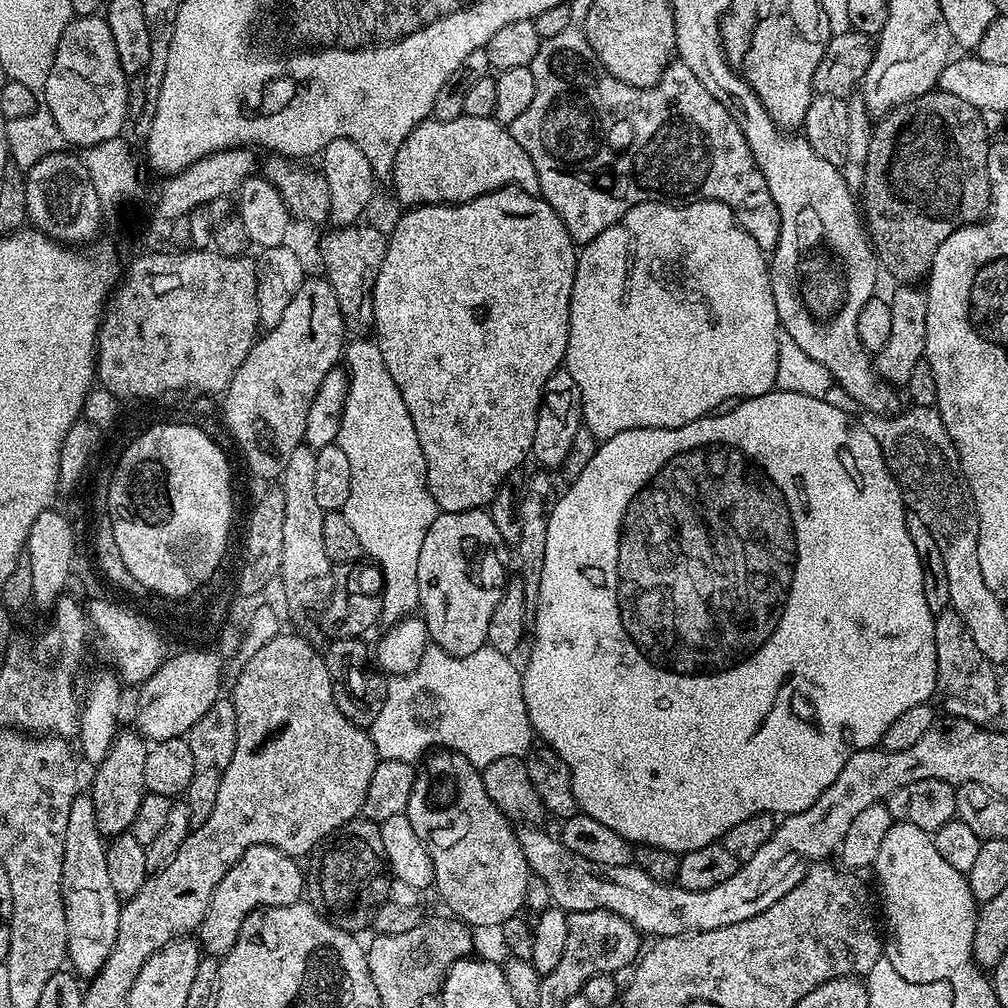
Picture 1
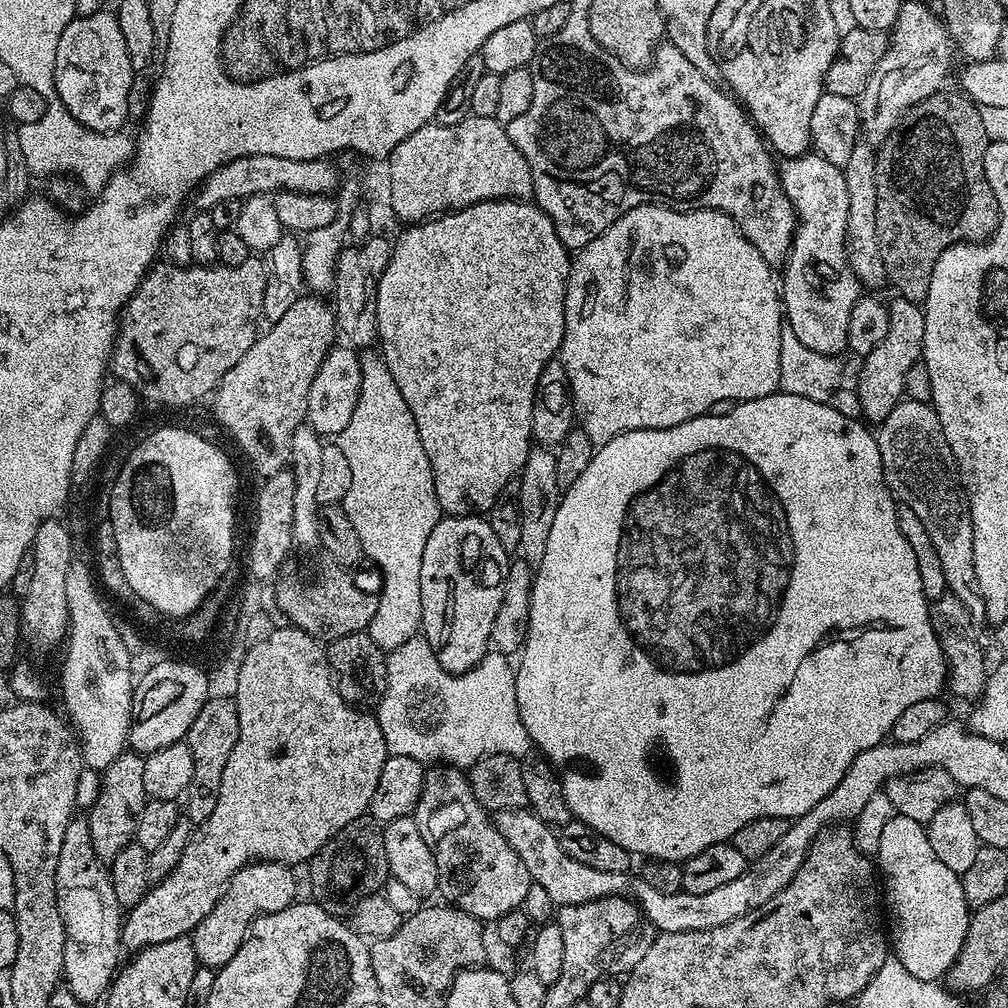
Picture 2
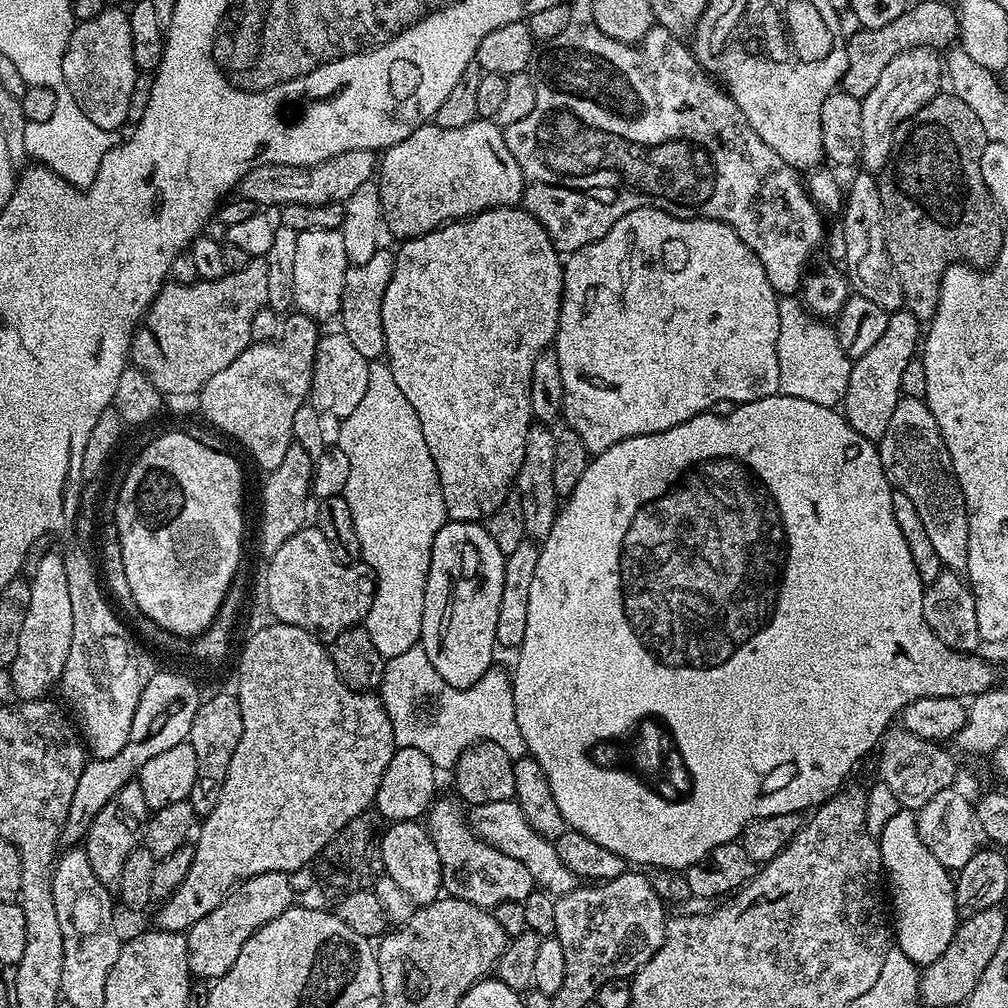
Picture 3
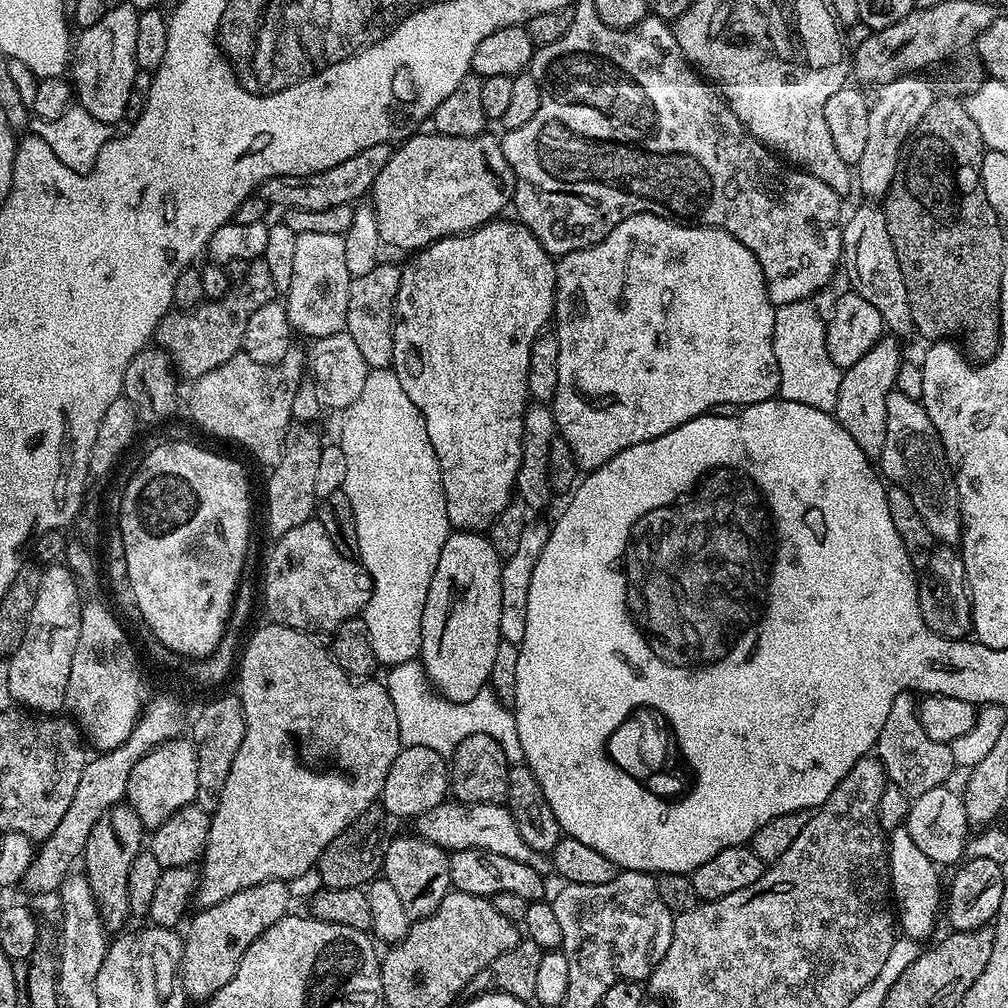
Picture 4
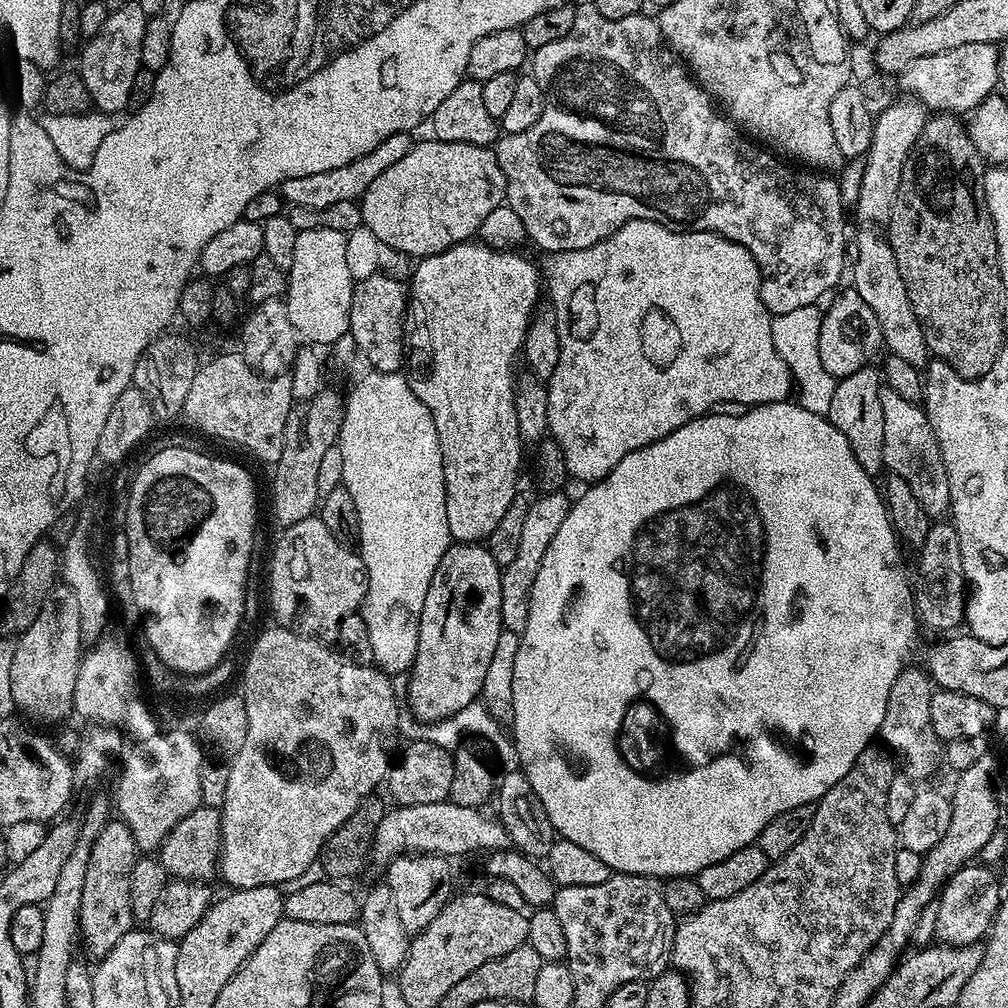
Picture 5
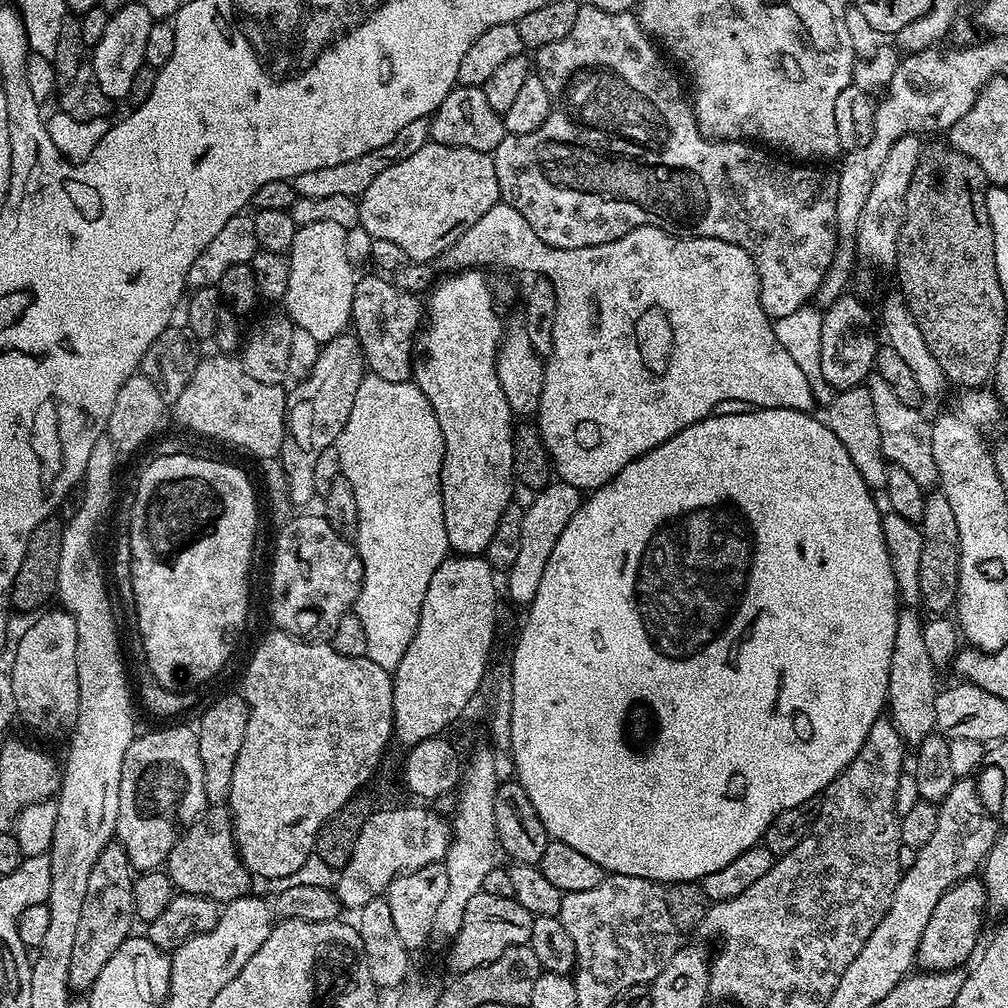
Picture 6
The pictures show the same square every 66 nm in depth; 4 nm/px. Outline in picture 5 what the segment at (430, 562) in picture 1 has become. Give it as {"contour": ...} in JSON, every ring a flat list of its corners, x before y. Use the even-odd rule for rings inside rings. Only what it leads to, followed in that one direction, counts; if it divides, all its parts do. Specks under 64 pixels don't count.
{"contour":[[453,542,442,554,434,578,430,578,430,590,426,590,426,606,422,606,422,618,418,630,418,650,407,673,408,704,421,722,445,719,458,714,464,707,477,703,484,679,492,668,496,647,502,637,502,582,501,565,494,562,490,550,480,542]]}

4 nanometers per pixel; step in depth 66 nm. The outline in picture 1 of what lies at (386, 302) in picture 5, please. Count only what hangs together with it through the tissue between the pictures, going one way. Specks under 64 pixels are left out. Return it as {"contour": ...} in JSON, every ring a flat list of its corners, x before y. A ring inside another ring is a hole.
{"contour":[[365,222,333,227,329,231,320,244,323,275,338,298,345,333,356,338,367,337,374,328,374,282,378,282,378,270,382,270,382,258,386,258,388,237]]}

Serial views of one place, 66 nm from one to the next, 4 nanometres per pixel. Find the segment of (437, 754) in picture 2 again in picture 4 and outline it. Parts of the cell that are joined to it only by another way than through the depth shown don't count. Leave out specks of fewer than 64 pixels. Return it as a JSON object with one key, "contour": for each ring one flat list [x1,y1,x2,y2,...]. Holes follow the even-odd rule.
{"contour":[[417,659,395,664,387,672,384,685,394,703,399,736,405,747,428,746,436,753,450,756,464,738,480,733,496,739,511,765,523,761,515,713,509,707,507,709,490,688,479,691,466,702,455,703,437,692,425,673,423,663]]}

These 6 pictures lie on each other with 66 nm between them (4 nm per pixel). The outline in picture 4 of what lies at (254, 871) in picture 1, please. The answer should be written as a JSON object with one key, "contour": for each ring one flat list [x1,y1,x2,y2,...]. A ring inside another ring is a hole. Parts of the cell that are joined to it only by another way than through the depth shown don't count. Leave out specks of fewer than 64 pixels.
{"contour":[[283,880,258,882,258,886,250,886,246,890,238,890,238,894,230,894,222,902,209,908,200,908,197,916,187,921,189,932,183,937,184,953,180,959,180,977,184,987,184,995,189,1001,207,1002,238,970,246,950,263,932,270,930,274,922,289,915,288,903,294,897,288,891]]}

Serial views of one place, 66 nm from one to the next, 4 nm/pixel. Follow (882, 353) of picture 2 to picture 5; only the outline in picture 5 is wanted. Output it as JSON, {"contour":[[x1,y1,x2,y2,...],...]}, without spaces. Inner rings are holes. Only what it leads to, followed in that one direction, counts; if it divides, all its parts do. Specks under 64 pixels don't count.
{"contour":[[869,366,858,370,858,374,850,374,836,381,834,398,831,399,827,418,842,434,846,434,846,442,850,442,850,450,854,450,854,458,874,478,885,471,884,455,884,423,882,422,882,372,879,367]]}

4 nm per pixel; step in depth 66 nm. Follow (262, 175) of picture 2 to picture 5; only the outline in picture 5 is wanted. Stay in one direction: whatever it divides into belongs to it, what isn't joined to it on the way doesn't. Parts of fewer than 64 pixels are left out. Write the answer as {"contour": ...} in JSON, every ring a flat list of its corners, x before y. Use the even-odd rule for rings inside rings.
{"contour":[[391,132,390,138,380,141,378,146,370,150,370,154,362,154,362,158,354,158,354,162,346,162,346,166,338,166,338,170,322,170,322,174,306,174,303,178,290,178,280,185,278,192,283,203,293,208,306,210,322,210,334,202,359,201,366,190,370,190,370,182,383,174,389,166,394,166,401,158,410,154,414,140,407,132]]}

